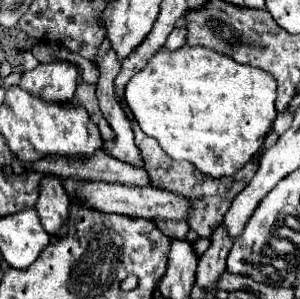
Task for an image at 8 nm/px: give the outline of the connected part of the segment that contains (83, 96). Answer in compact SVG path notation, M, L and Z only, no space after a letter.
M82 82L76 88L74 100L76 100L76 104L82 104L88 110L92 122L98 126L98 130L102 134L102 140L112 140L112 128L108 128L108 122L104 120L104 116L100 116L100 108L96 104L96 86Z

